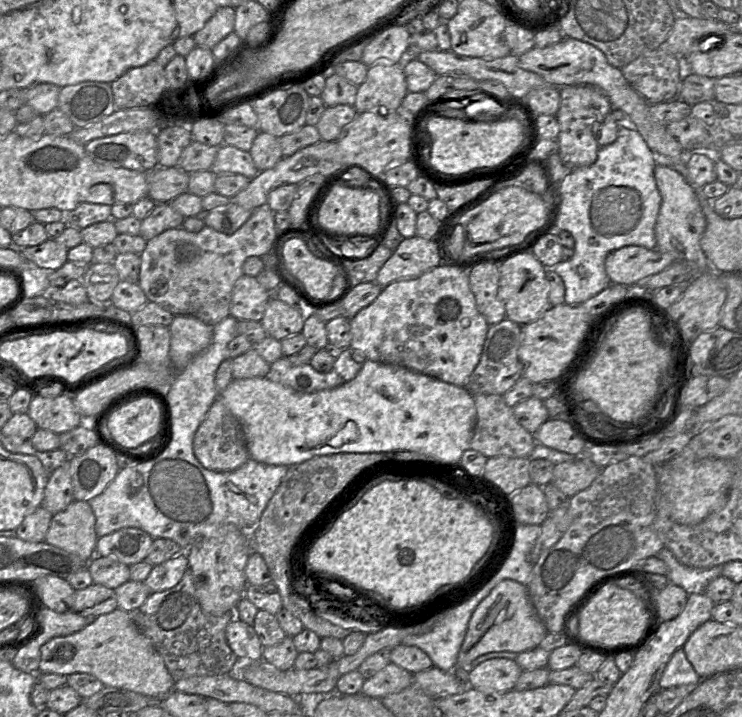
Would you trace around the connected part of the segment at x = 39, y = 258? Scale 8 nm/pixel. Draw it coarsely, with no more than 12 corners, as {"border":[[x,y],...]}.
{"border":[[49,238],[18,249],[30,265],[57,270],[68,248]]}

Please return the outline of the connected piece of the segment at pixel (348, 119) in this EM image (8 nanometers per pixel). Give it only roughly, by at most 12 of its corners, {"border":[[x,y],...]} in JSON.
{"border":[[351,105],[327,107],[316,127],[337,141],[357,116]]}

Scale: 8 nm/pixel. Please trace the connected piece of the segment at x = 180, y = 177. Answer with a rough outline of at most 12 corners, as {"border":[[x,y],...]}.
{"border":[[178,166],[147,173],[148,197],[170,203],[187,192],[189,173]]}

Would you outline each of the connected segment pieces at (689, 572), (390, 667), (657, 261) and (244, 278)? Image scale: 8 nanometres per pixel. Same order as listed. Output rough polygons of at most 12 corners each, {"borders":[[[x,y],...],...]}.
{"borders":[[[667,548],[656,557],[668,566],[670,583],[689,595],[704,593],[722,575],[723,565],[693,568]],[[390,662],[363,683],[378,699],[413,684],[413,674]],[[630,245],[609,253],[612,284],[632,287],[673,262],[669,253]],[[243,274],[232,291],[230,315],[262,320],[272,293]]]}

